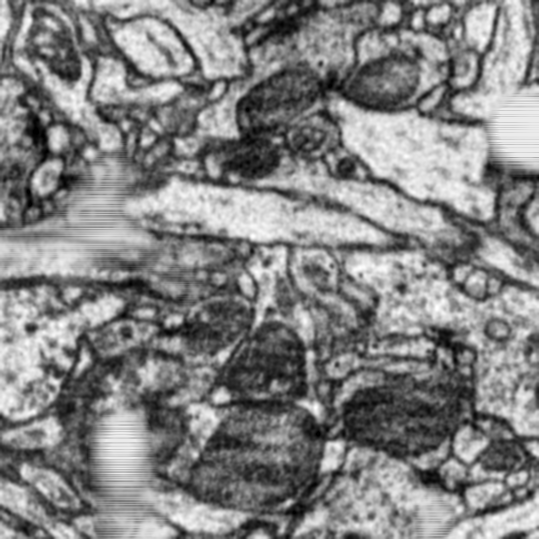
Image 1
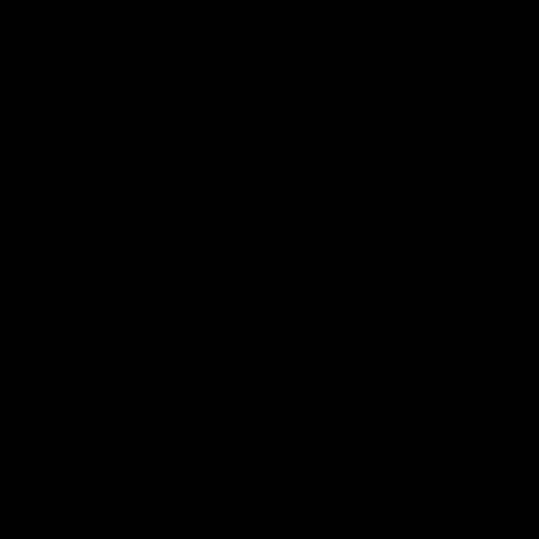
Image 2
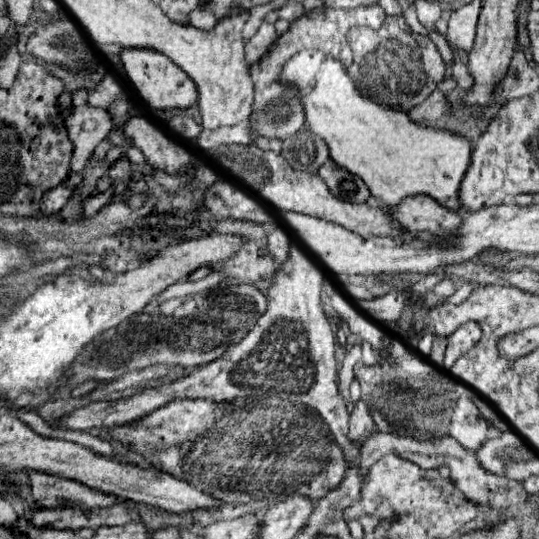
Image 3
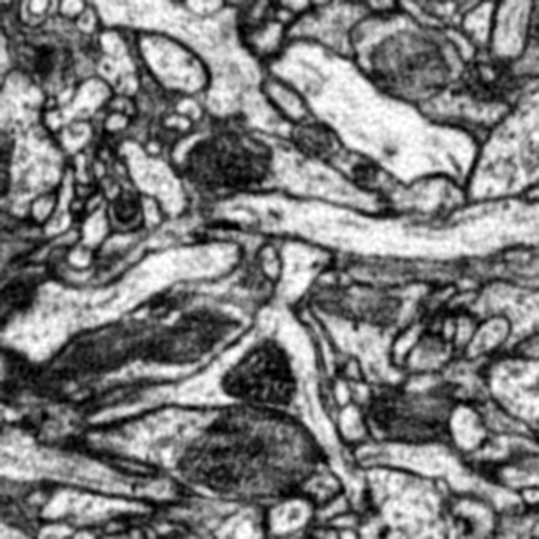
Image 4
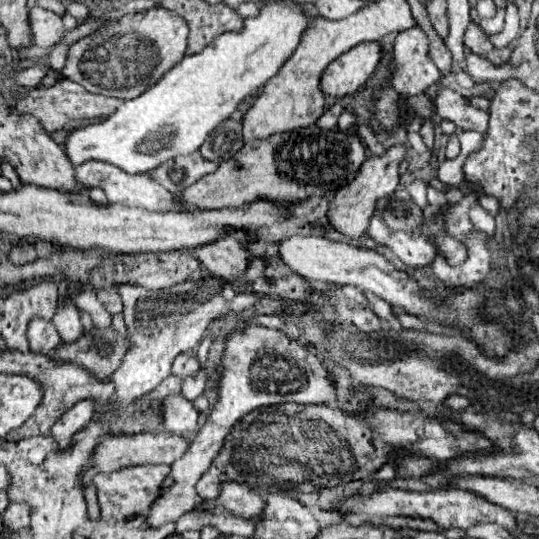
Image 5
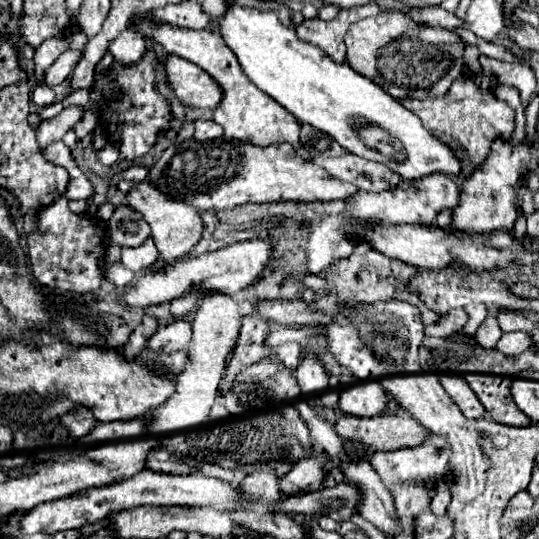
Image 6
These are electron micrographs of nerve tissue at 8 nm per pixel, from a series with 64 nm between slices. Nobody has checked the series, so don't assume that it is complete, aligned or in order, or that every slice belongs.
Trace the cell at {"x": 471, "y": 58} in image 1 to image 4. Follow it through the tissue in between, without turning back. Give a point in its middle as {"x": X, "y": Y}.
{"x": 488, "y": 74}

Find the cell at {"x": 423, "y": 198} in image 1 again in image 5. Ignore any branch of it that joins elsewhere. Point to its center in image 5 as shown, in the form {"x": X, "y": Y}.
{"x": 180, "y": 112}

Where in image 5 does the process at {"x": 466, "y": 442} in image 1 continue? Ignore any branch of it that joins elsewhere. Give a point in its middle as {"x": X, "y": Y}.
{"x": 74, "y": 421}

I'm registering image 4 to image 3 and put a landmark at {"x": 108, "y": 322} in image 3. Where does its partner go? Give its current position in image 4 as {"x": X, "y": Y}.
{"x": 93, "y": 326}

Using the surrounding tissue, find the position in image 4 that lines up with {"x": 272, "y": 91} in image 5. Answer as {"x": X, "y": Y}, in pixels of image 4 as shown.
{"x": 264, "y": 91}

